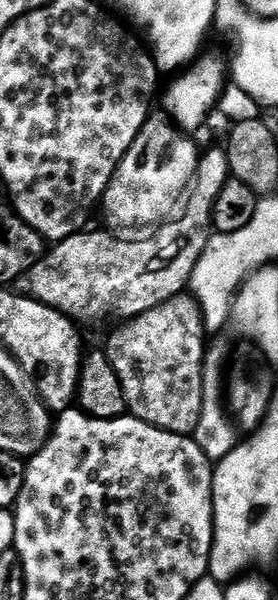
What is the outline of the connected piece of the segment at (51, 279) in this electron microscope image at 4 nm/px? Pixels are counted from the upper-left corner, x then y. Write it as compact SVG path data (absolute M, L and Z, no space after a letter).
M182 208L179 215L181 218L178 221L166 220L154 232L158 232L154 237L145 237L142 241L125 241L129 239L120 239L107 231L82 231L58 241L40 261L26 271L19 282L20 292L26 297L34 297L47 307L57 309L77 323L101 321L104 317L109 321L117 321L113 323L132 321L133 318L159 307L159 303L182 296L186 292L192 268L204 247L201 246L201 225L193 225L193 209Z

